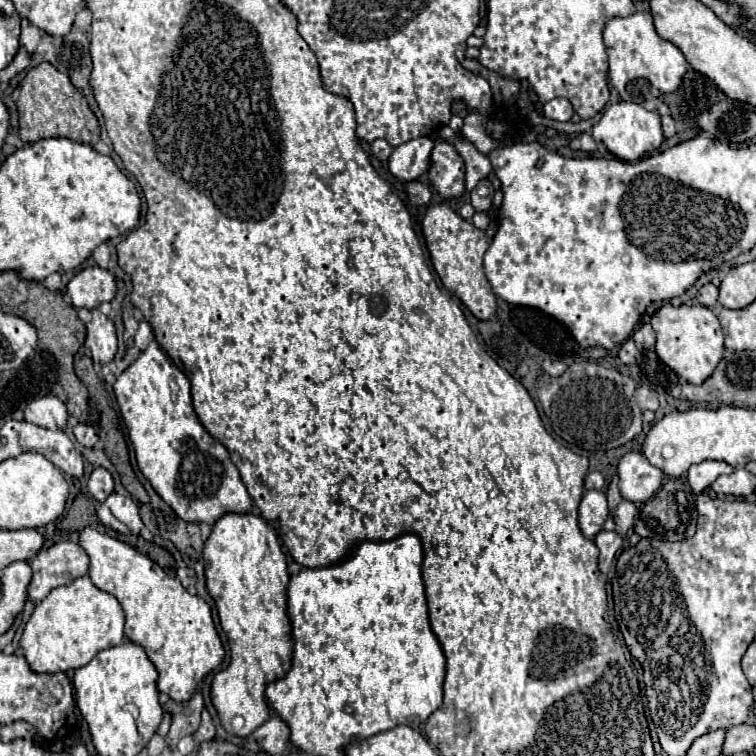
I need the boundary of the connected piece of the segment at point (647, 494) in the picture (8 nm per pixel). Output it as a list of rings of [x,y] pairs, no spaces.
[[[641,450],[625,454],[617,466],[617,474],[621,496],[635,504],[649,500],[663,482],[663,472],[653,466]]]

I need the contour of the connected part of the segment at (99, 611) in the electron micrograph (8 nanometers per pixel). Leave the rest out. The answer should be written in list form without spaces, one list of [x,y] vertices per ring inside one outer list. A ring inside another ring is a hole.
[[[89,576],[75,578],[67,586],[59,586],[43,598],[21,636],[21,648],[33,672],[67,672],[85,666],[97,652],[117,646],[125,640],[123,608],[119,600],[99,590]]]

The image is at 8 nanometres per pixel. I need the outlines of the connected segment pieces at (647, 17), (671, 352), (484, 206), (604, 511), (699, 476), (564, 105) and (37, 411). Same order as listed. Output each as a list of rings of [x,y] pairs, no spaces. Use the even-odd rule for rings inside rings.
[[[635,12],[631,16],[615,16],[603,28],[603,42],[609,56],[609,82],[625,102],[641,102],[647,98],[675,92],[687,70],[683,52],[669,40],[663,40],[653,28],[651,12]]]
[[[665,304],[651,318],[651,326],[657,334],[657,356],[685,382],[703,384],[723,358],[723,332],[713,310],[697,306],[671,306]]]
[[[475,190],[470,193],[470,203],[477,211],[487,211],[492,204],[492,197],[478,196]]]
[[[587,490],[579,504],[579,528],[587,538],[595,538],[609,516],[607,496],[601,490]]]
[[[705,460],[705,462],[699,462],[699,464],[691,464],[689,468],[689,486],[693,492],[701,494],[705,492],[721,474],[733,474],[735,468],[729,466],[727,462],[721,462],[721,460]]]
[[[553,98],[543,106],[543,112],[547,118],[557,122],[567,122],[573,116],[573,106],[567,98]]]
[[[57,396],[35,398],[25,408],[25,420],[49,430],[57,430],[67,422],[67,408]]]

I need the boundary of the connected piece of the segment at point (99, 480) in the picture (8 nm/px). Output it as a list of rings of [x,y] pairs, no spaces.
[[[95,468],[93,474],[89,476],[87,488],[89,488],[89,494],[95,500],[103,502],[113,492],[113,478],[111,478],[111,474],[105,468]]]

